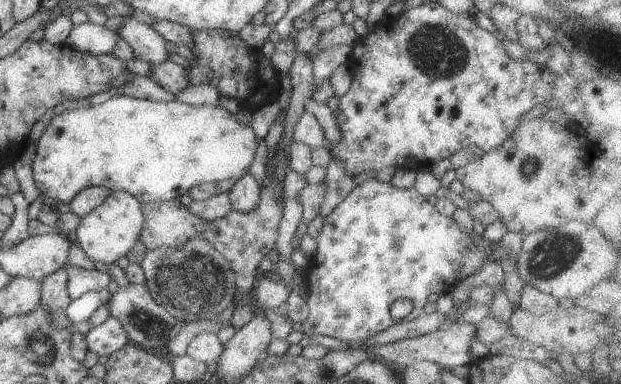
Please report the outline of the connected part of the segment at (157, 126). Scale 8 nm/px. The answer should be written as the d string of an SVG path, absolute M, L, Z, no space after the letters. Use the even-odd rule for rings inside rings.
M113 96L108 101L88 108L81 108L73 111L65 111L61 115L51 116L49 127L45 129L42 137L37 143L35 158L32 160L32 173L34 182L40 189L41 194L47 198L58 200L59 202L70 203L71 198L75 197L82 189L89 186L106 187L110 192L126 191L134 195L141 204L147 202L162 202L163 200L179 200L182 195L199 183L218 182L221 180L240 180L249 173L249 167L255 159L255 152L259 144L259 139L253 128L249 124L239 122L223 106L194 106L181 103L179 100L168 102L156 102L144 100L143 98L130 98L129 96Z

